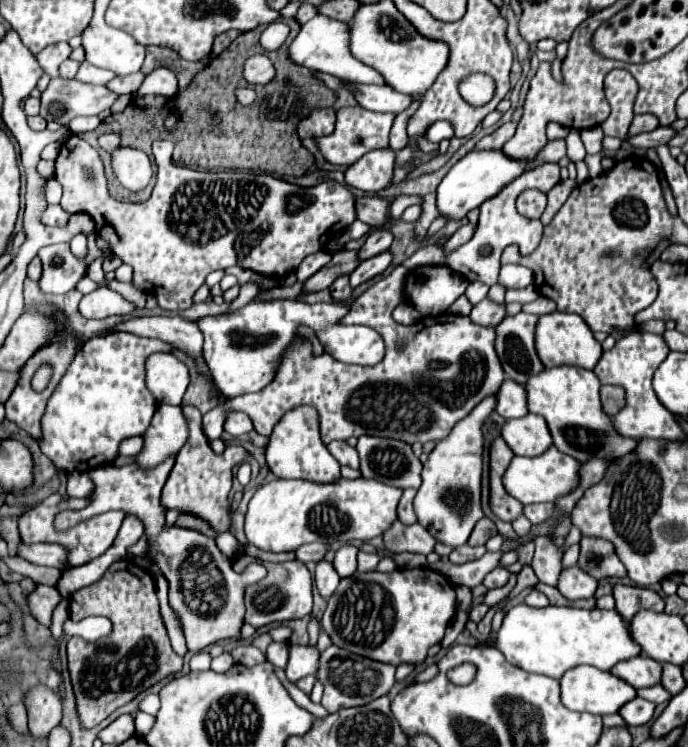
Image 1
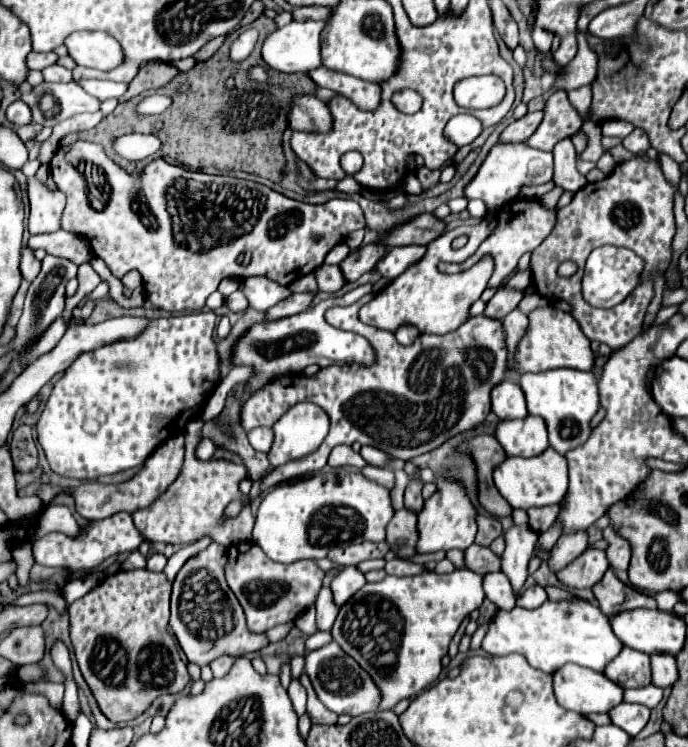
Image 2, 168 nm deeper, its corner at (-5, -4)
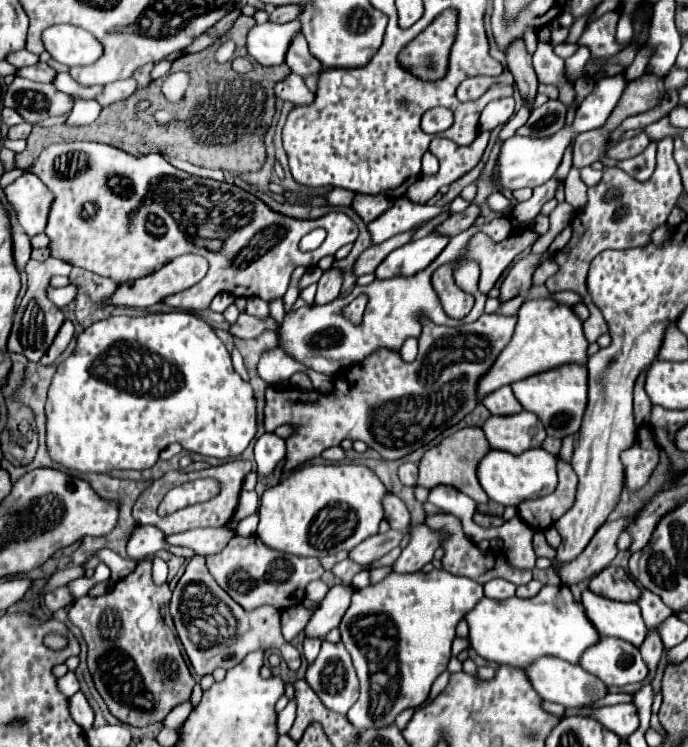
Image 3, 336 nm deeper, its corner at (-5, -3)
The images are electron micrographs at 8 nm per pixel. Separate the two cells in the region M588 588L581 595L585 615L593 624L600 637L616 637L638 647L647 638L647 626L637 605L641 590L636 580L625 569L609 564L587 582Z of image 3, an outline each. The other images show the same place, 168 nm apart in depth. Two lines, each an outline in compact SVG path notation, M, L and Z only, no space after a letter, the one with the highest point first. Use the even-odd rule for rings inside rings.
M609 564L586 583L590 591L613 601L637 602L642 590L625 569L612 564Z
M584 589L581 604L600 637L616 637L638 647L647 638L647 626L637 602L621 602Z

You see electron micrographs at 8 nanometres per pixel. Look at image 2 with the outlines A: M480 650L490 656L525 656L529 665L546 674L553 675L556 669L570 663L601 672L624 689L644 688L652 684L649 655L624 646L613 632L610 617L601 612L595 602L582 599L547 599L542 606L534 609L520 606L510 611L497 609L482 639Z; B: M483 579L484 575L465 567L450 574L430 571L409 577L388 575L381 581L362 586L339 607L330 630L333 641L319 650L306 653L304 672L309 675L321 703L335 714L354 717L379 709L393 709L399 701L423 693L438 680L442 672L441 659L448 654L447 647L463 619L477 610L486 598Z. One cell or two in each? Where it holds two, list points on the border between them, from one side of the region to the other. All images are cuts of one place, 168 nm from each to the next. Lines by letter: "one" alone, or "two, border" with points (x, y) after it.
A: two, border (624, 646), (603, 669), (602, 673)
B: two, border (333, 641), (348, 653), (370, 676), (379, 690), (380, 708)

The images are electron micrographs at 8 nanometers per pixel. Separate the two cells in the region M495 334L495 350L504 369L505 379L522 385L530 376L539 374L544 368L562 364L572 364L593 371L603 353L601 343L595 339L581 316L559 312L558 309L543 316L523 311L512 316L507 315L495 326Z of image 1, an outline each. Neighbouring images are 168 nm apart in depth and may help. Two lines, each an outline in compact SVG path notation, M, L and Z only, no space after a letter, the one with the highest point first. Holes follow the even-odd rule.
M558 309L538 317L535 324L534 347L544 368L572 364L593 371L603 353L601 343L595 339L581 316L559 312Z
M521 311L506 316L495 326L495 350L504 369L505 379L525 384L544 366L534 347L535 324L539 316Z

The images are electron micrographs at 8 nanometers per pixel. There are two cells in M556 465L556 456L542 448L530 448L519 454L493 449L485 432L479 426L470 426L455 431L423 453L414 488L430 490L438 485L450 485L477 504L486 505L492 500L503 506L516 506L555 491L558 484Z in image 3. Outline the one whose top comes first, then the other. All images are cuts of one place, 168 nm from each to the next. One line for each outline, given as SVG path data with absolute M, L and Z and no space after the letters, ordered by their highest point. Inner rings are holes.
M479 426L464 427L455 431L423 453L423 457L418 462L418 478L414 488L425 487L430 490L438 485L450 485L459 489L464 495L468 495L475 503L486 505L490 499L479 484L476 469L491 448L489 441L485 438L485 432Z
M491 448L479 462L476 475L490 500L503 506L516 506L555 491L558 484L556 465L556 456L542 448L530 448L519 454Z

